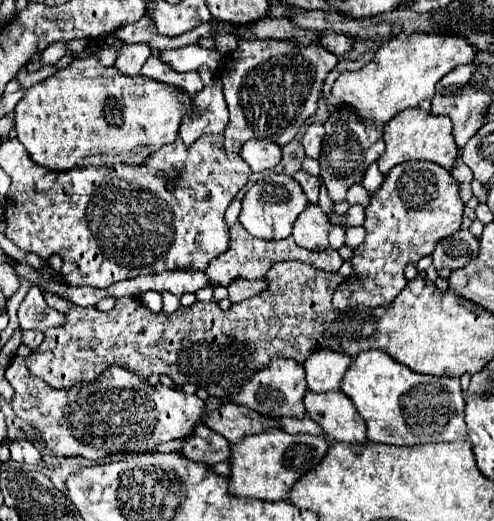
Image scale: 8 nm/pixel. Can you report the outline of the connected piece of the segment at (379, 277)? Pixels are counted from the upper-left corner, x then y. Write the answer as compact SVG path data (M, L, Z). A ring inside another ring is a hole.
M408 161L396 165L386 175L382 189L372 195L372 201L366 207L366 239L360 247L356 247L354 257L350 259L358 279L342 283L336 289L334 307L344 311L358 305L390 305L408 283L408 279L404 277L406 265L430 255L432 247L440 239L460 229L464 201L460 199L458 187L460 185L450 175L450 171L436 163Z

